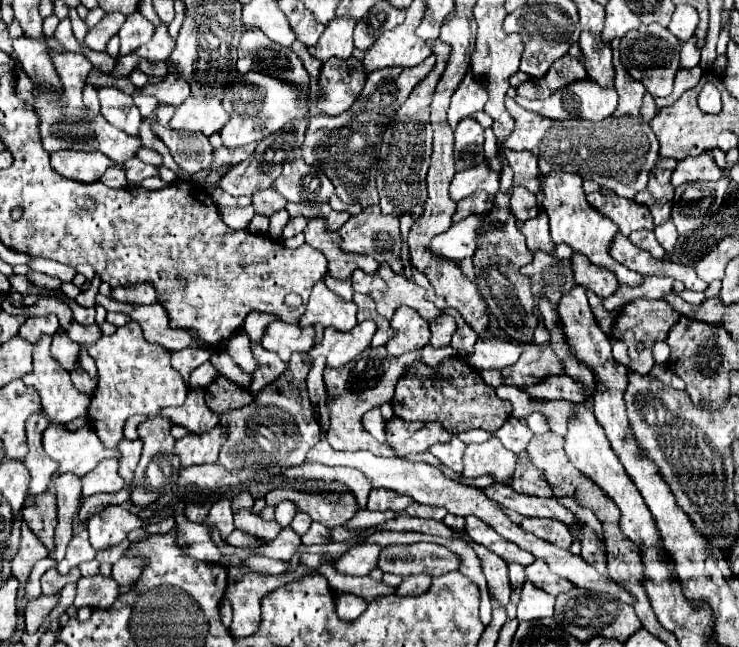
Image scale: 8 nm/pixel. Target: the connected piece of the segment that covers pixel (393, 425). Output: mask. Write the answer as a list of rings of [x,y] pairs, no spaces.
[[[393,417],[387,423],[387,445],[395,449],[397,457],[407,457],[411,453],[423,453],[431,445],[445,443],[451,439],[451,433],[441,429],[437,423],[423,425],[421,423],[407,423],[399,417]]]

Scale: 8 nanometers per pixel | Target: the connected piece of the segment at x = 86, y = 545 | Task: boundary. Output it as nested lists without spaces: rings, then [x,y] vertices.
[[[86,529],[77,531],[67,545],[67,555],[63,561],[57,563],[59,573],[69,573],[71,567],[78,567],[81,561],[92,561],[95,559],[97,552],[89,541],[89,534]]]

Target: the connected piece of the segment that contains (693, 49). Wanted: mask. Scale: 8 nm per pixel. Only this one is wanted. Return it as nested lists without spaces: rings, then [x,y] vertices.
[[[691,37],[689,43],[685,43],[683,49],[681,49],[681,65],[683,67],[695,67],[695,65],[699,65],[699,49],[697,49],[695,41],[697,39]]]

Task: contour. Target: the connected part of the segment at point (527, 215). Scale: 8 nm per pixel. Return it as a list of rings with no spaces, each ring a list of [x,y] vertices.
[[[515,187],[511,193],[511,209],[513,209],[519,223],[525,223],[527,219],[533,219],[541,213],[541,205],[537,201],[537,195],[533,195],[521,187]]]

